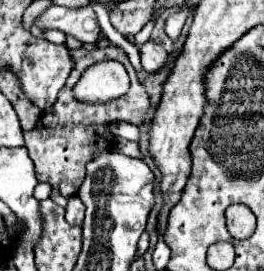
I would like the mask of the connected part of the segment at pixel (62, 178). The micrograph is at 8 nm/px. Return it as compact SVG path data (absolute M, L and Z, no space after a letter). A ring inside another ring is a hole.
M109 45L107 49L89 49L89 47L81 47L81 49L69 49L69 55L75 63L73 71L69 73L67 79L67 87L59 93L57 101L53 103L49 113L41 113L41 117L37 119L37 125L31 131L25 131L25 147L29 151L29 157L35 163L35 171L37 171L37 179L39 181L47 181L51 183L63 197L71 197L79 191L79 185L83 183L85 177L85 165L91 161L91 157L95 157L95 153L99 153L99 149L111 149L113 141L111 137L105 137L105 141L99 141L99 133L97 133L97 125L105 125L105 131L111 131L109 125L113 121L127 121L127 123L135 123L135 125L143 125L151 107L149 101L149 93L145 91L145 85L139 81L135 69L129 63L127 51L123 47L117 45ZM105 59L115 59L119 63L125 65L129 77L131 77L131 87L129 93L103 103L103 105L85 105L79 103L73 93L71 87L77 83L79 75L83 69L89 67L89 63L97 63L97 61L105 61Z

